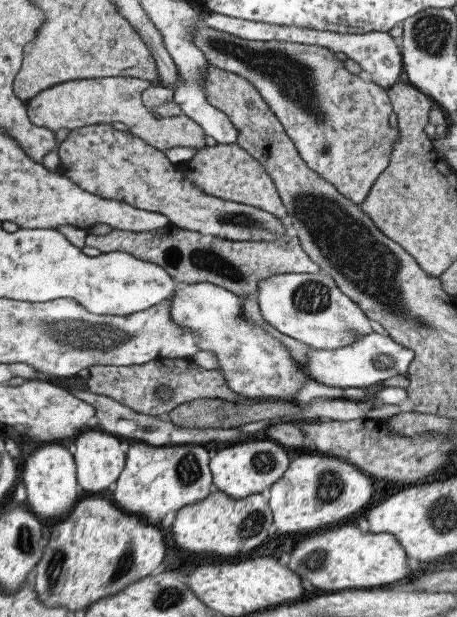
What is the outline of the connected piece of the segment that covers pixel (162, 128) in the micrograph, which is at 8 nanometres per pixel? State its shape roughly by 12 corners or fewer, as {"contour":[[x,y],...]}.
{"contour":[[123,76],[71,80],[24,102],[52,131],[123,122],[160,151],[206,146],[187,116],[149,114],[151,83]]}

